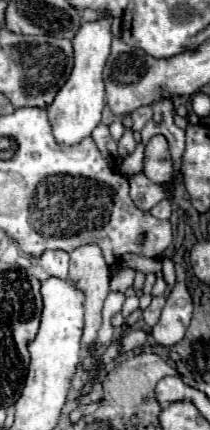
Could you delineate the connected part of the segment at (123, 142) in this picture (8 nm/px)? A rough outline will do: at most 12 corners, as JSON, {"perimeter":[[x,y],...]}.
{"perimeter":[[126,129],[118,141],[118,155],[126,157],[134,151],[136,141],[132,129]]}

